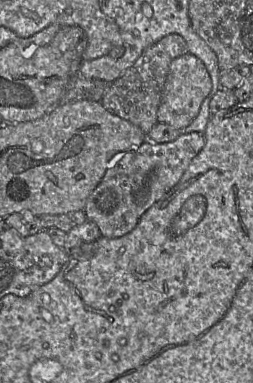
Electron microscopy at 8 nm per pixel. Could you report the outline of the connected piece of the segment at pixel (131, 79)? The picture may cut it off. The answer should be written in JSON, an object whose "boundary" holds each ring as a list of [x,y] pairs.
{"boundary":[[[170,34],[147,48],[136,62],[110,86],[101,99],[105,109],[138,126],[148,133],[157,122],[157,111],[171,62],[188,53],[185,40],[178,34]]]}

